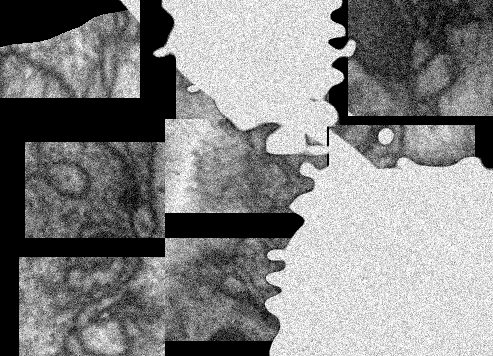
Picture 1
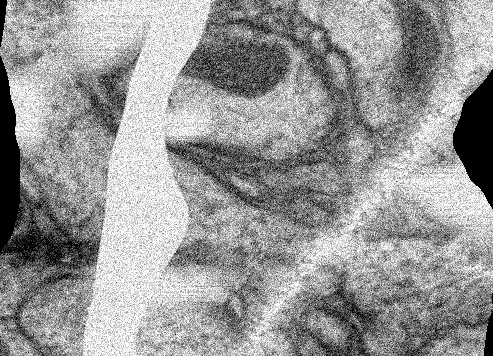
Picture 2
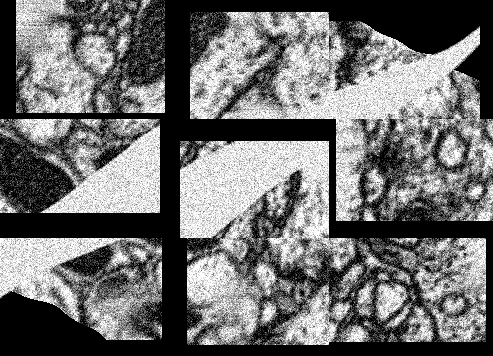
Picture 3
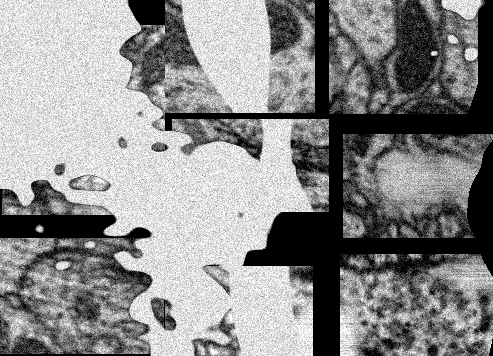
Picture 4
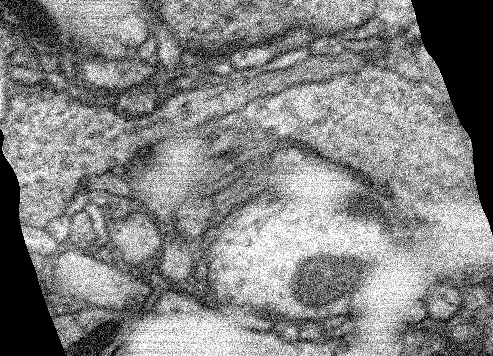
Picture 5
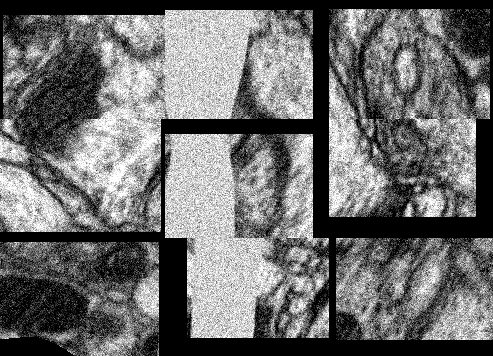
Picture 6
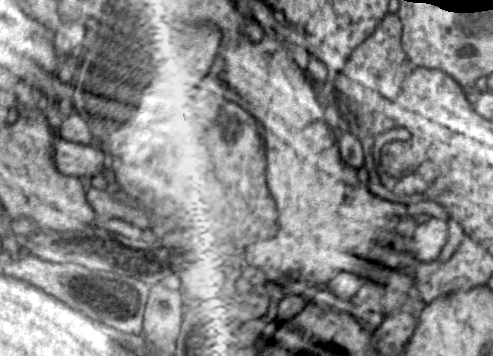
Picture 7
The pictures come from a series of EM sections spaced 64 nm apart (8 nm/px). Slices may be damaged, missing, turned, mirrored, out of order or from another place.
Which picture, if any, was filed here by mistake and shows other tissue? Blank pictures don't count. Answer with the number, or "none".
none

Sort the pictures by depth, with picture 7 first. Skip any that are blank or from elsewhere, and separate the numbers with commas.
7, 1, 6, 3, 4, 2, 5

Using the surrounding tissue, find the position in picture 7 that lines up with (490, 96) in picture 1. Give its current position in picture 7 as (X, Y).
(28, 196)

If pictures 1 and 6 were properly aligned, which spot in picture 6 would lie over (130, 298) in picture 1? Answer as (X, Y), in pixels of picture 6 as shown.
(398, 189)

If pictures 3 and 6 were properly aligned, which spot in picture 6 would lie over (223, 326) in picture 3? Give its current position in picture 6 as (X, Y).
(290, 305)

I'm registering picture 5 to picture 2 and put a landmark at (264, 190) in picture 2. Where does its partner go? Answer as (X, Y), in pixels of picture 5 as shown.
(267, 164)

